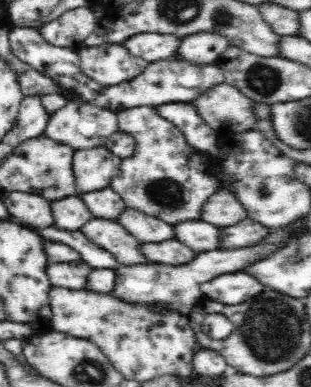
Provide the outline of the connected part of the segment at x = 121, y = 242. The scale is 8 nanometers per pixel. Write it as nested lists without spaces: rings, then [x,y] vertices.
[[[94,218],[88,224],[84,224],[84,228],[80,228],[80,230],[92,242],[110,254],[114,254],[114,258],[124,266],[150,264],[148,258],[140,252],[140,242],[132,234],[128,234],[128,230],[124,230],[120,224],[116,224],[112,220]]]

